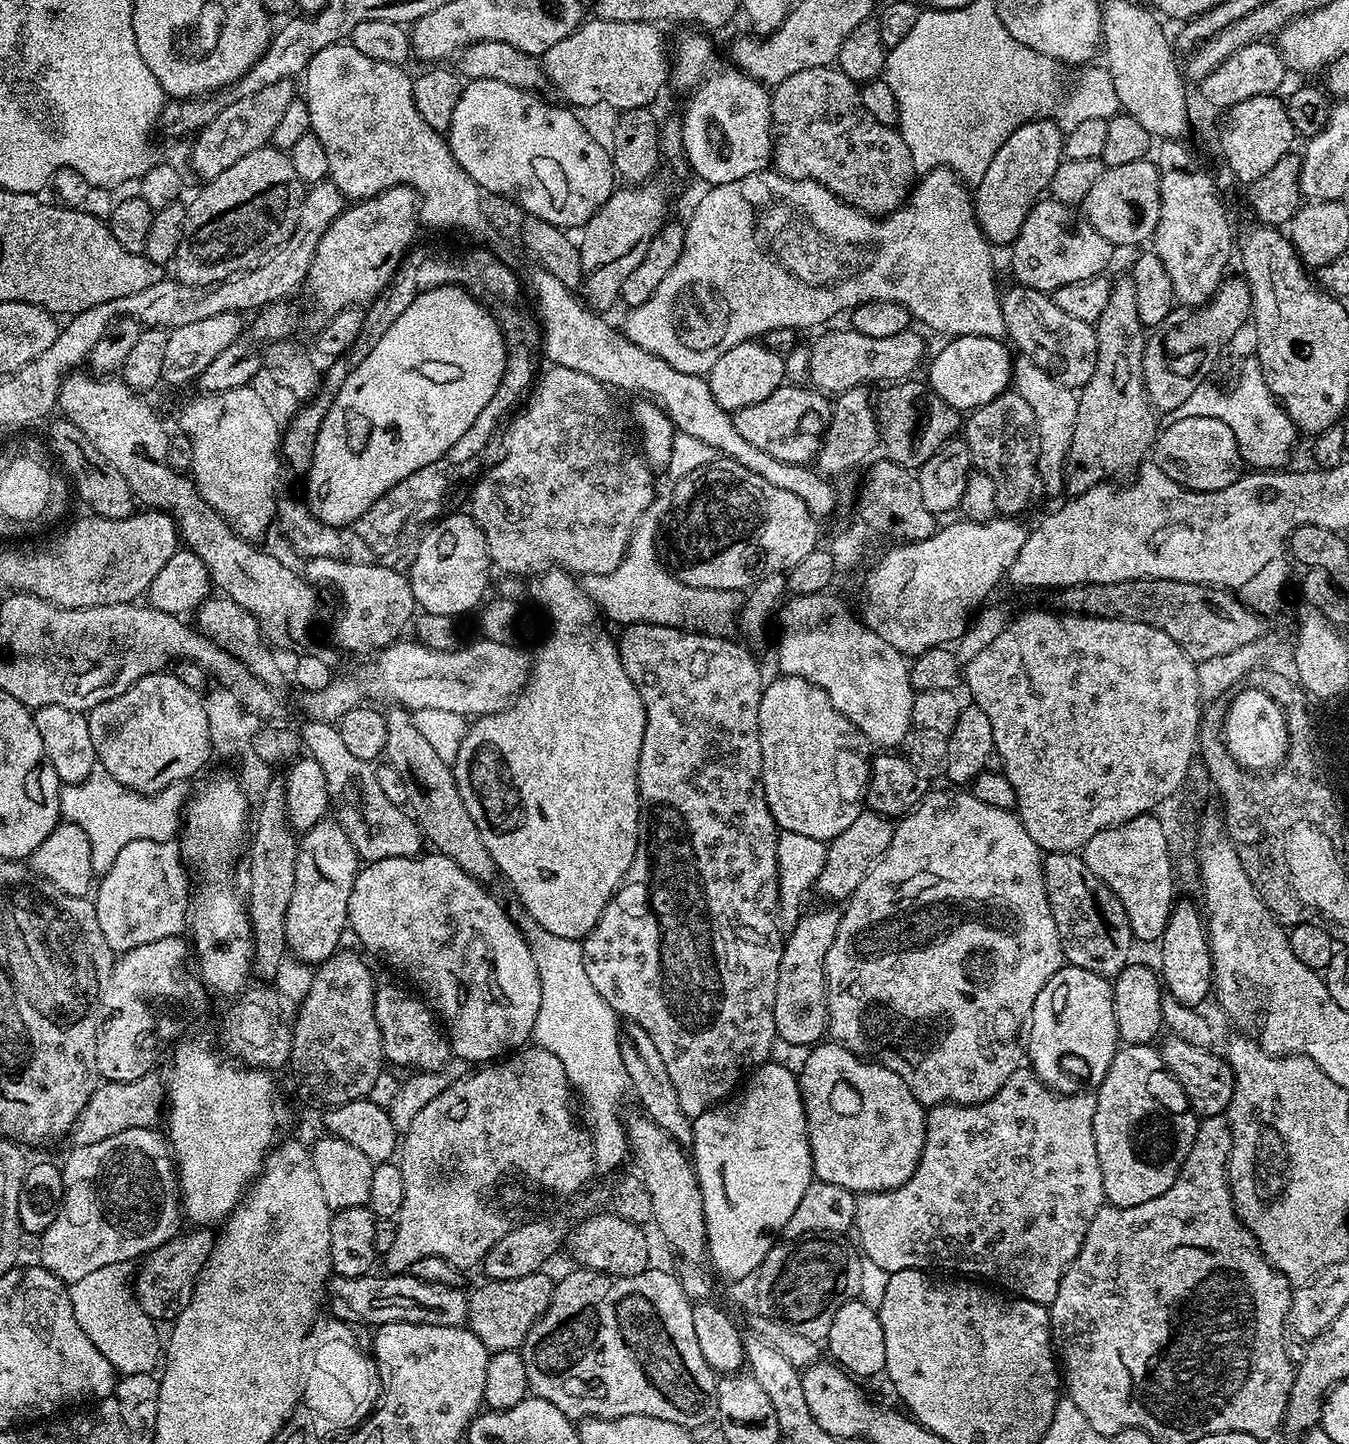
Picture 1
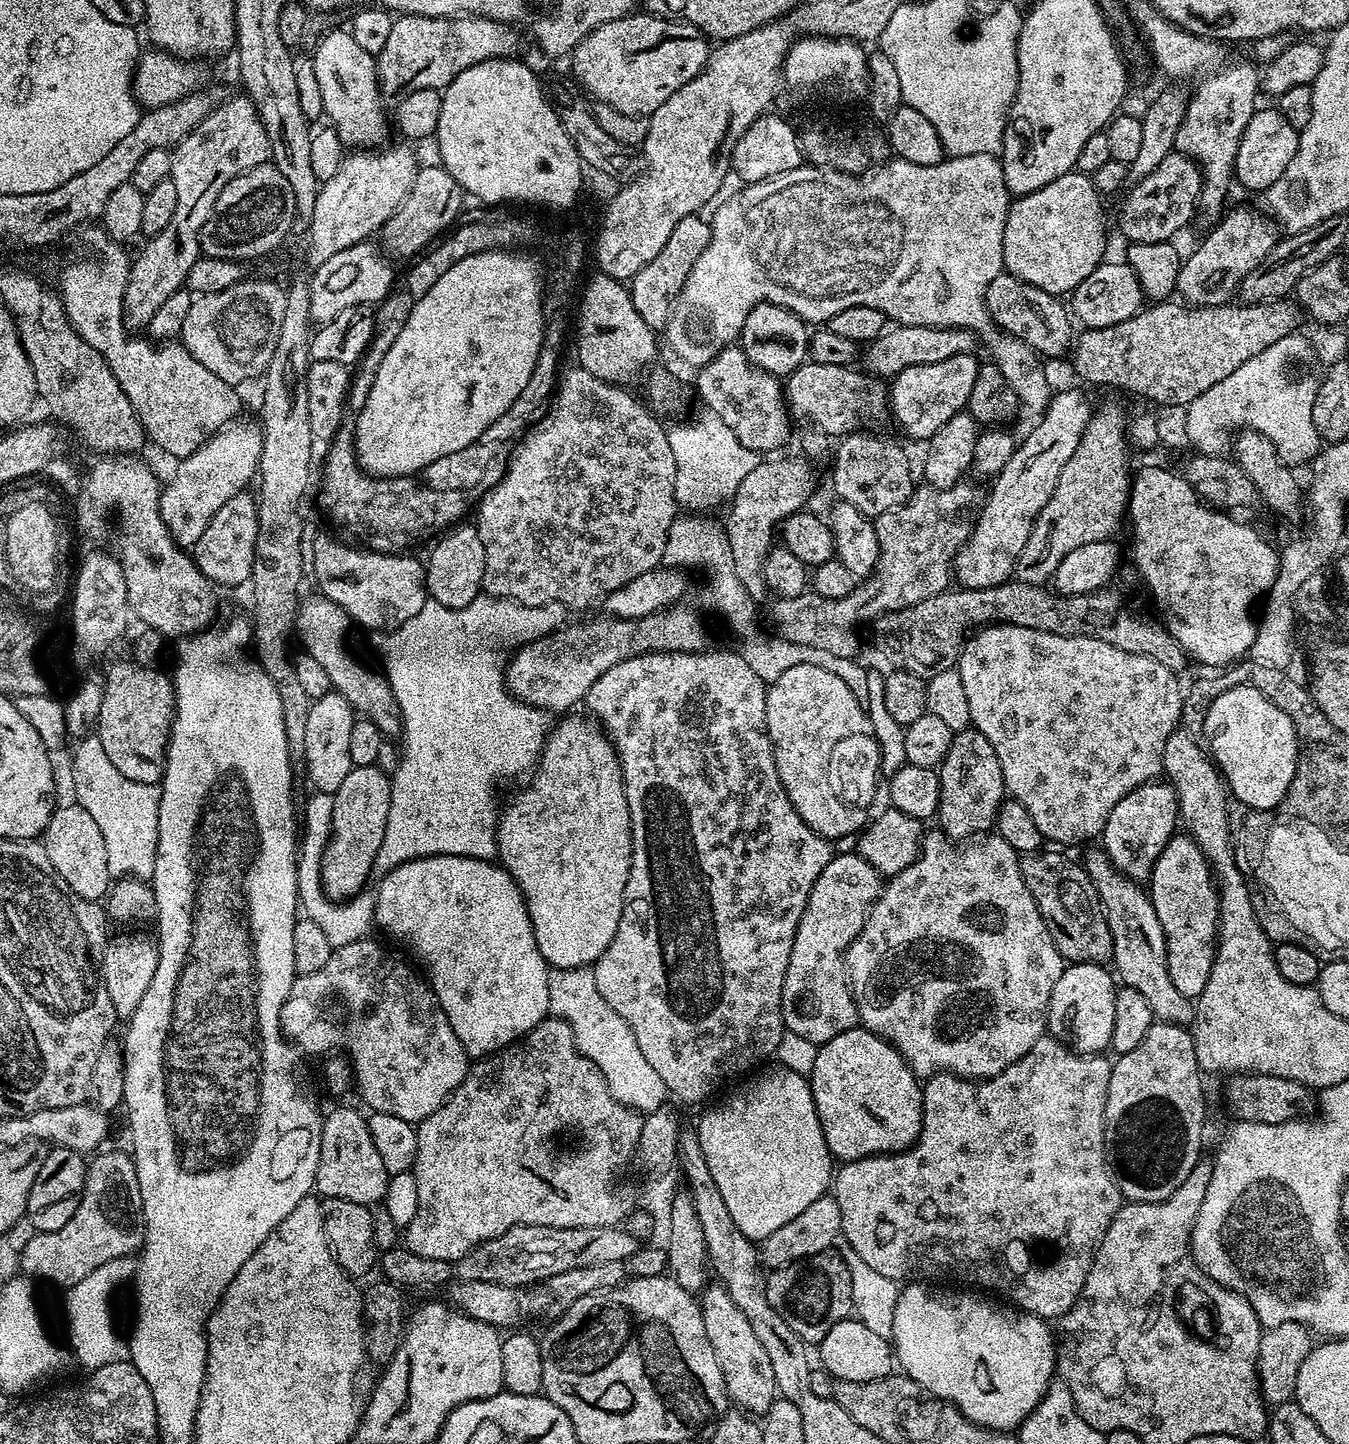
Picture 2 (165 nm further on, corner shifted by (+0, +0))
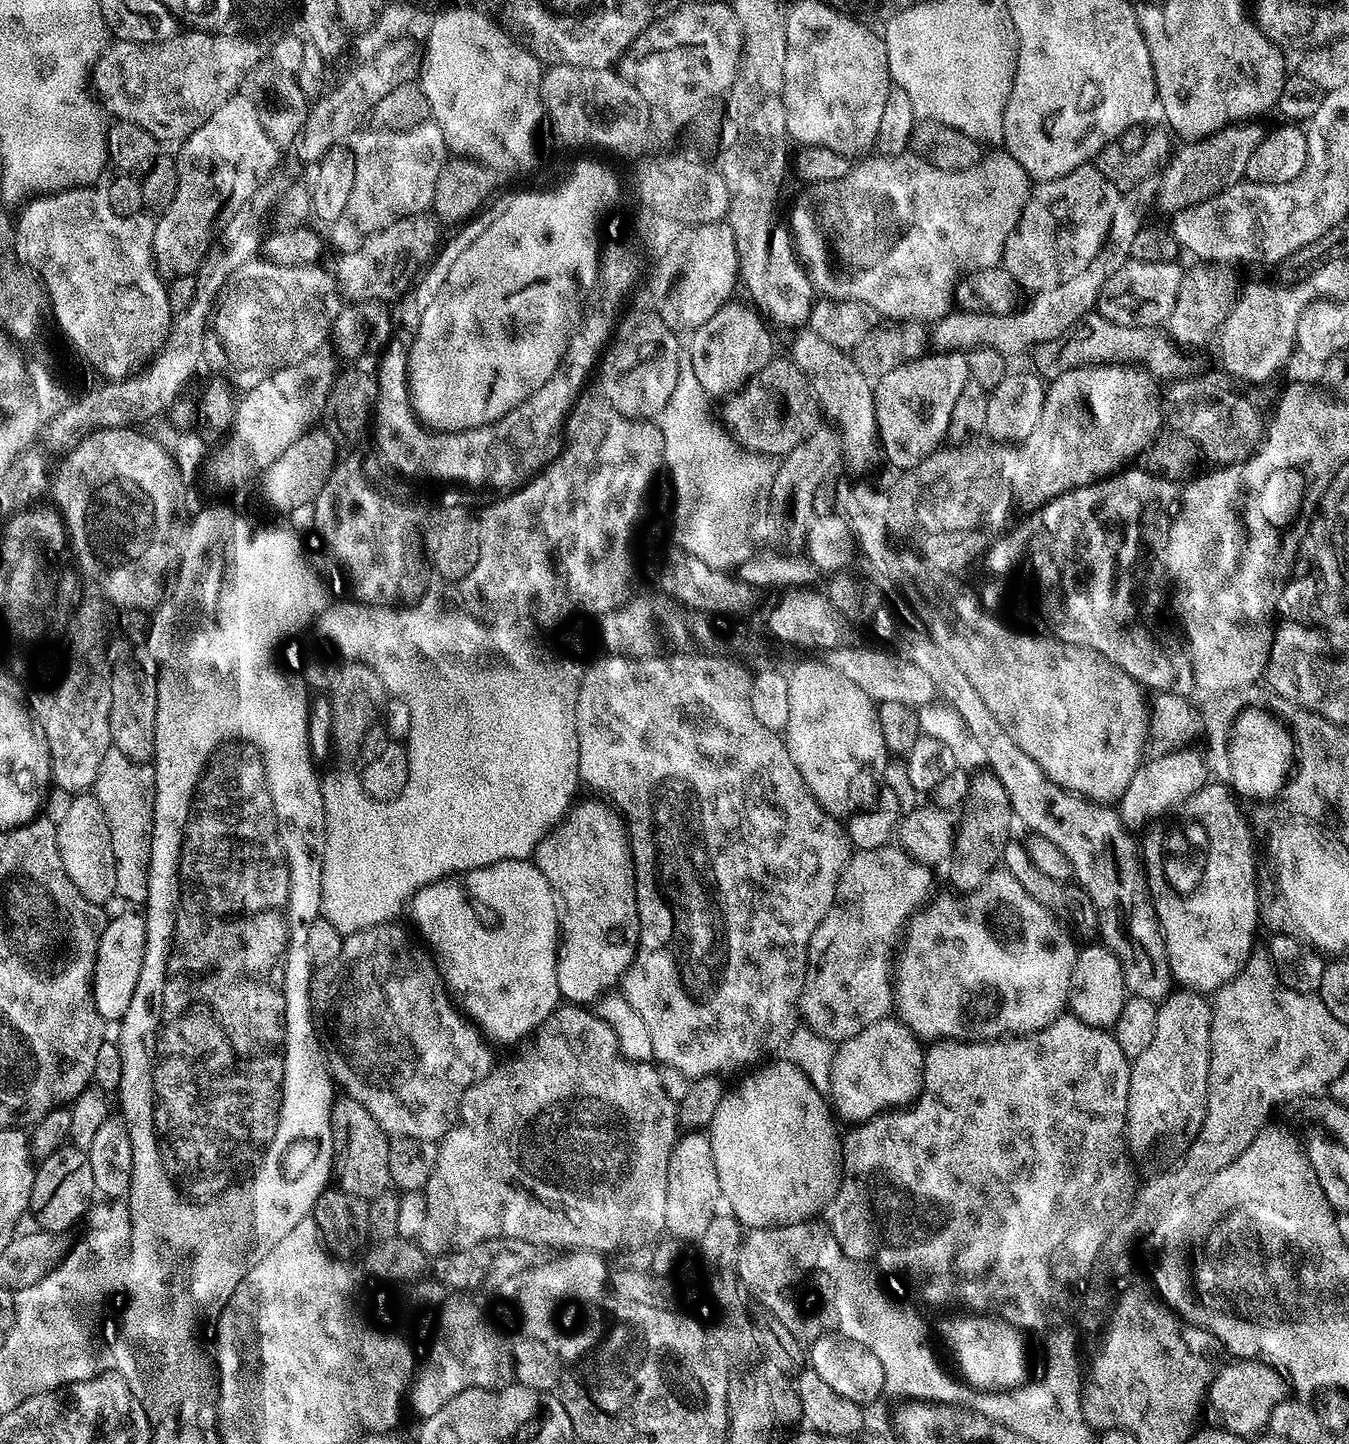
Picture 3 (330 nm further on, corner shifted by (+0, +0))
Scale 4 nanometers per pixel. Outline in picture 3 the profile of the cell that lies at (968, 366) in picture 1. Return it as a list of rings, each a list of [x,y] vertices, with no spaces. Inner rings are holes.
[[[964,352],[925,354],[916,361],[898,366],[874,384],[878,448],[899,470],[918,466],[945,443],[954,401],[968,381]]]

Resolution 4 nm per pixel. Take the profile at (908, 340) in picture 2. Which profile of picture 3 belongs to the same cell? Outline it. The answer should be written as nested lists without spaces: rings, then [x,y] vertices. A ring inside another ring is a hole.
[[[1153,178],[1140,182],[1130,191],[1121,195],[1118,207],[1114,209],[1114,222],[1110,222],[1110,230],[1104,239],[1102,250],[1094,254],[1094,262],[1086,266],[1074,278],[1062,282],[1062,286],[1054,286],[1054,290],[1033,292],[1027,297],[1028,305],[1017,307],[1006,314],[993,312],[962,312],[950,310],[945,316],[940,317],[934,324],[934,348],[938,352],[964,352],[970,348],[993,348],[1002,353],[1006,358],[1020,356],[1036,347],[1042,342],[1050,342],[1050,338],[1058,338],[1058,334],[1066,334],[1074,322],[1078,322],[1088,312],[1095,309],[1102,288],[1110,282],[1122,266],[1132,259],[1134,238],[1138,230],[1144,227],[1148,207],[1154,204],[1160,191],[1159,179]]]

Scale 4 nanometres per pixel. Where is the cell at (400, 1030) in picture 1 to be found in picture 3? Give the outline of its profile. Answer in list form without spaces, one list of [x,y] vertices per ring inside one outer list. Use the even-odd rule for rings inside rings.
[[[400,922],[375,924],[366,930],[347,933],[338,958],[324,968],[315,969],[308,996],[326,1037],[333,1081],[344,1087],[347,1096],[362,1102],[374,1114],[374,1122],[382,1126],[389,1138],[438,1142],[456,1123],[462,1094],[492,1071],[493,1045],[476,1024],[465,1019],[445,988],[435,959],[413,940]]]

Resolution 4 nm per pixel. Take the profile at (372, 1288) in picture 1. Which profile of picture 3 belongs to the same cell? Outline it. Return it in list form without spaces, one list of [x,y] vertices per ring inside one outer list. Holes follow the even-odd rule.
[[[568,1252],[560,1254],[557,1260],[548,1260],[545,1264],[536,1262],[532,1267],[523,1270],[520,1274],[515,1274],[512,1278],[506,1278],[498,1285],[498,1291],[508,1300],[516,1303],[516,1308],[520,1311],[520,1324],[524,1327],[523,1335],[530,1340],[542,1340],[552,1342],[557,1339],[556,1319],[560,1316],[564,1304],[592,1304],[595,1300],[600,1300],[604,1296],[604,1291],[610,1288],[610,1267],[603,1255],[598,1252]]]

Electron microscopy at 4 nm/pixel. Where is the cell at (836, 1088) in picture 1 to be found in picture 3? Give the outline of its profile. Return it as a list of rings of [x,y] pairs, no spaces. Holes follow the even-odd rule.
[[[885,1018],[866,1026],[862,1034],[841,1040],[830,1066],[830,1086],[827,1095],[831,1107],[841,1121],[859,1122],[881,1112],[911,1105],[922,1086],[925,1045],[919,1036],[899,1018]]]

